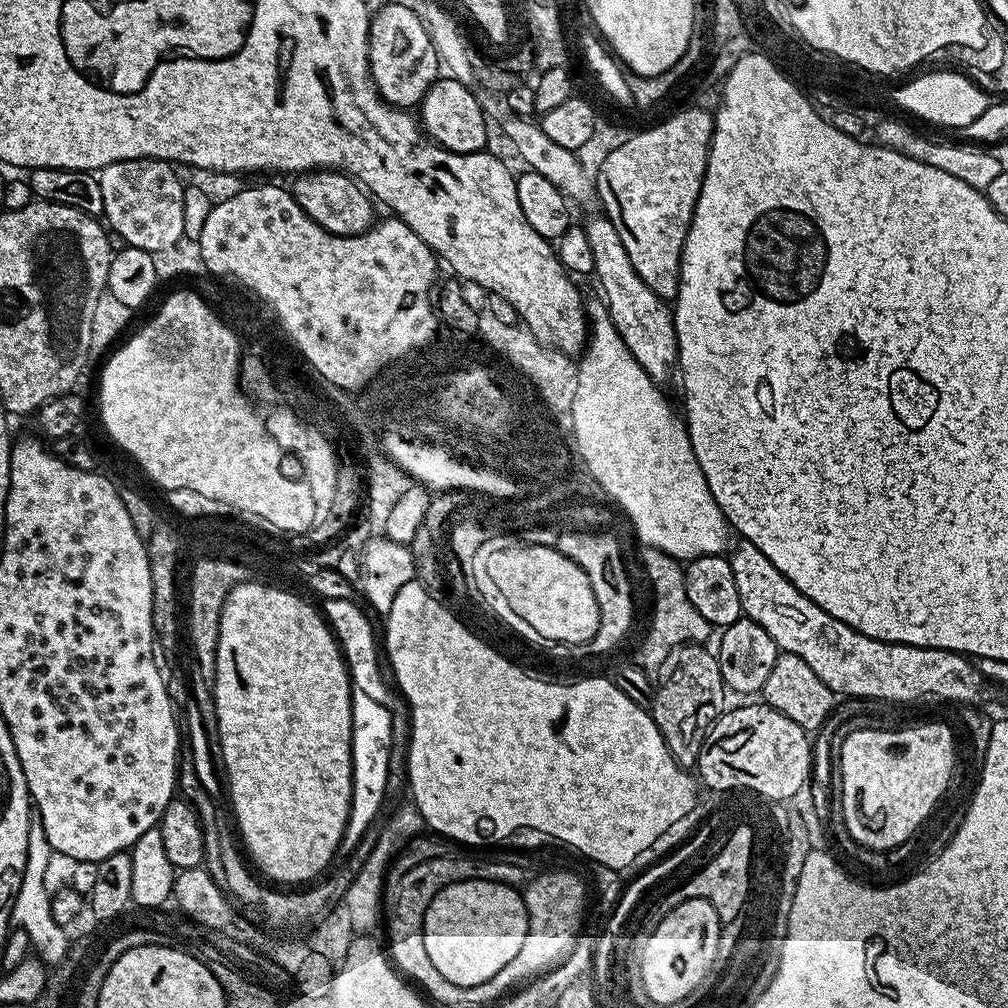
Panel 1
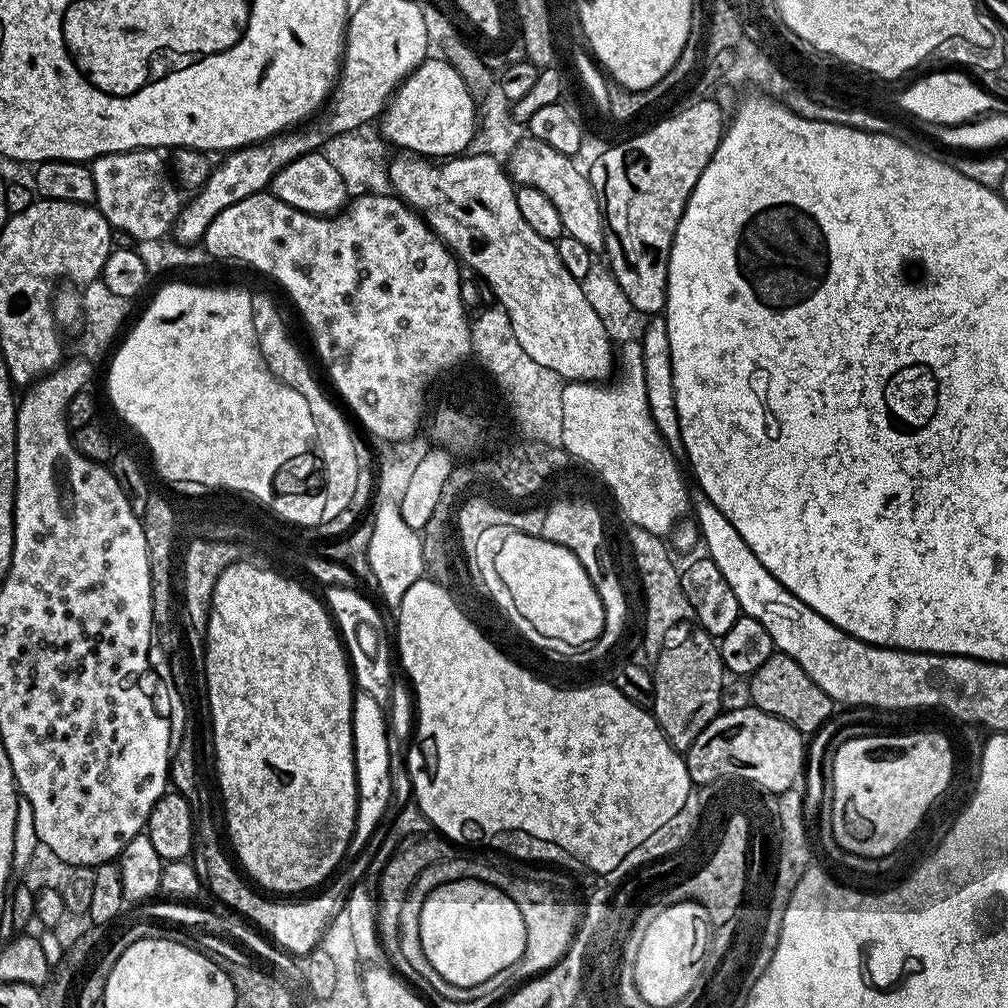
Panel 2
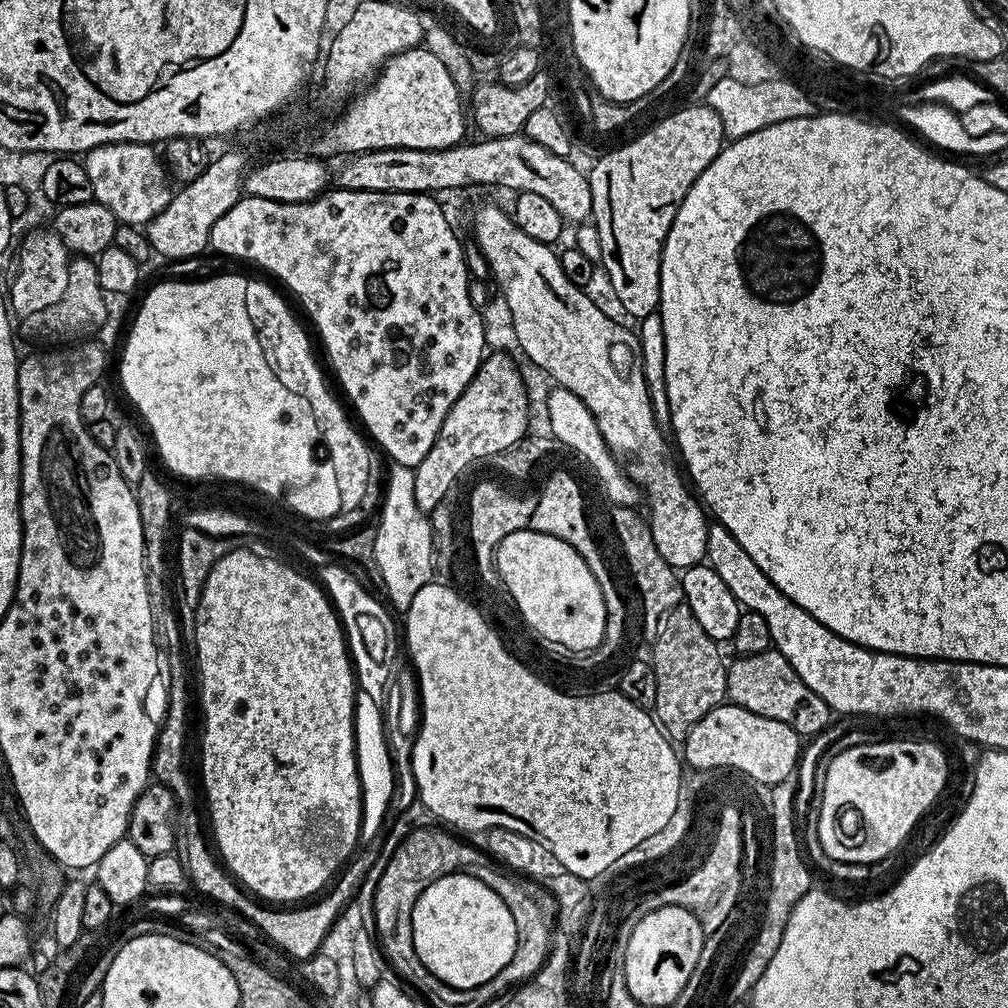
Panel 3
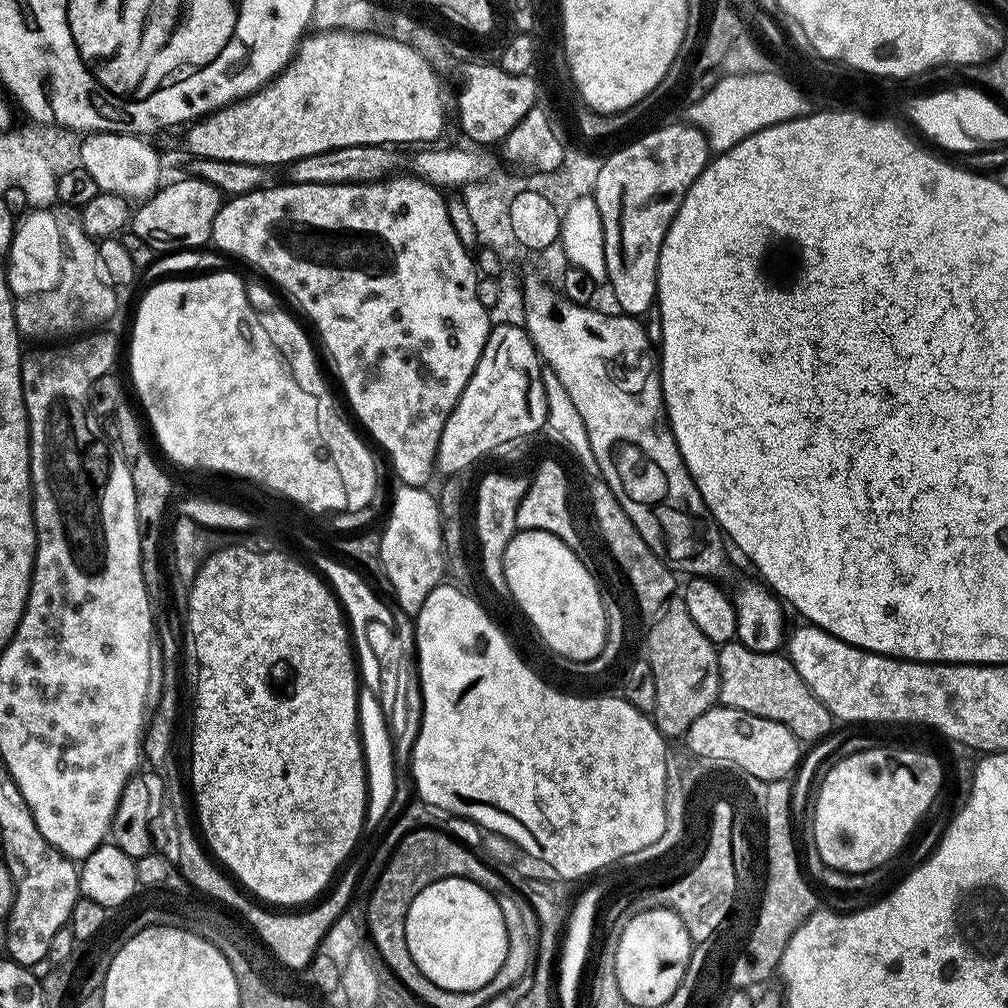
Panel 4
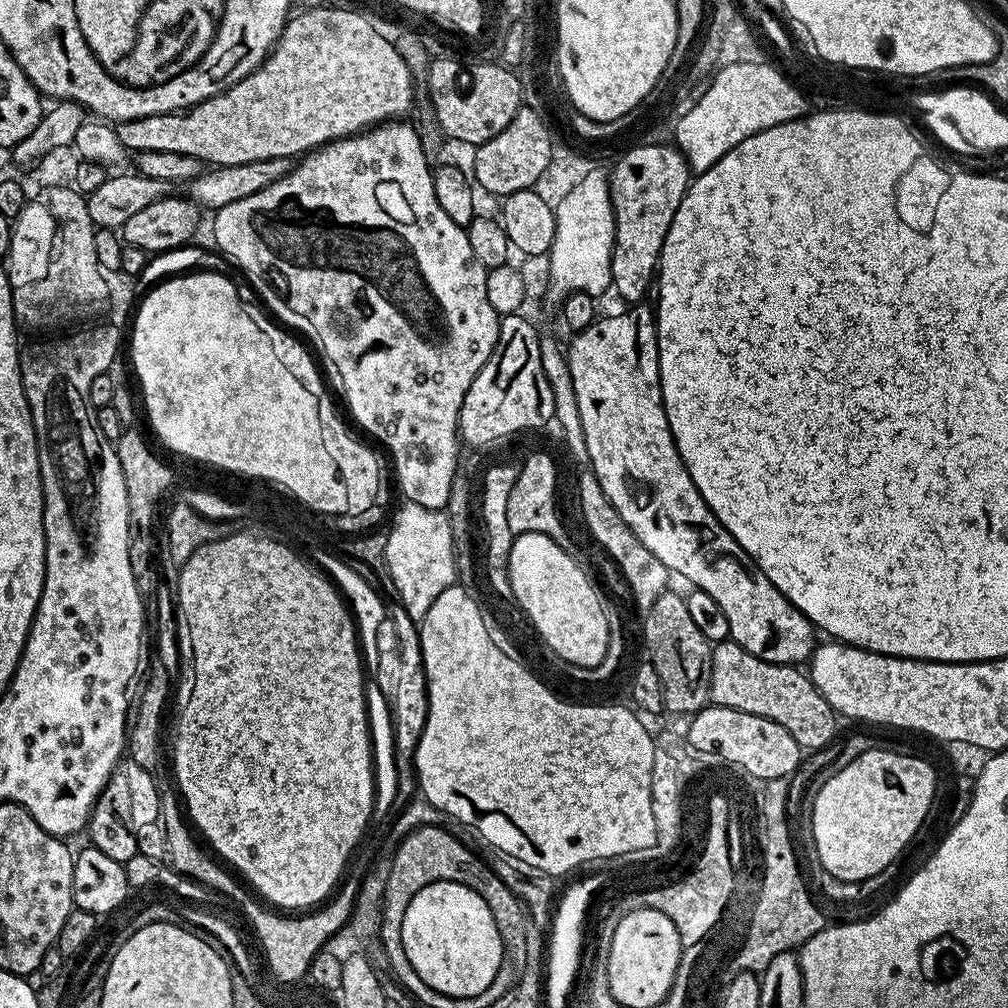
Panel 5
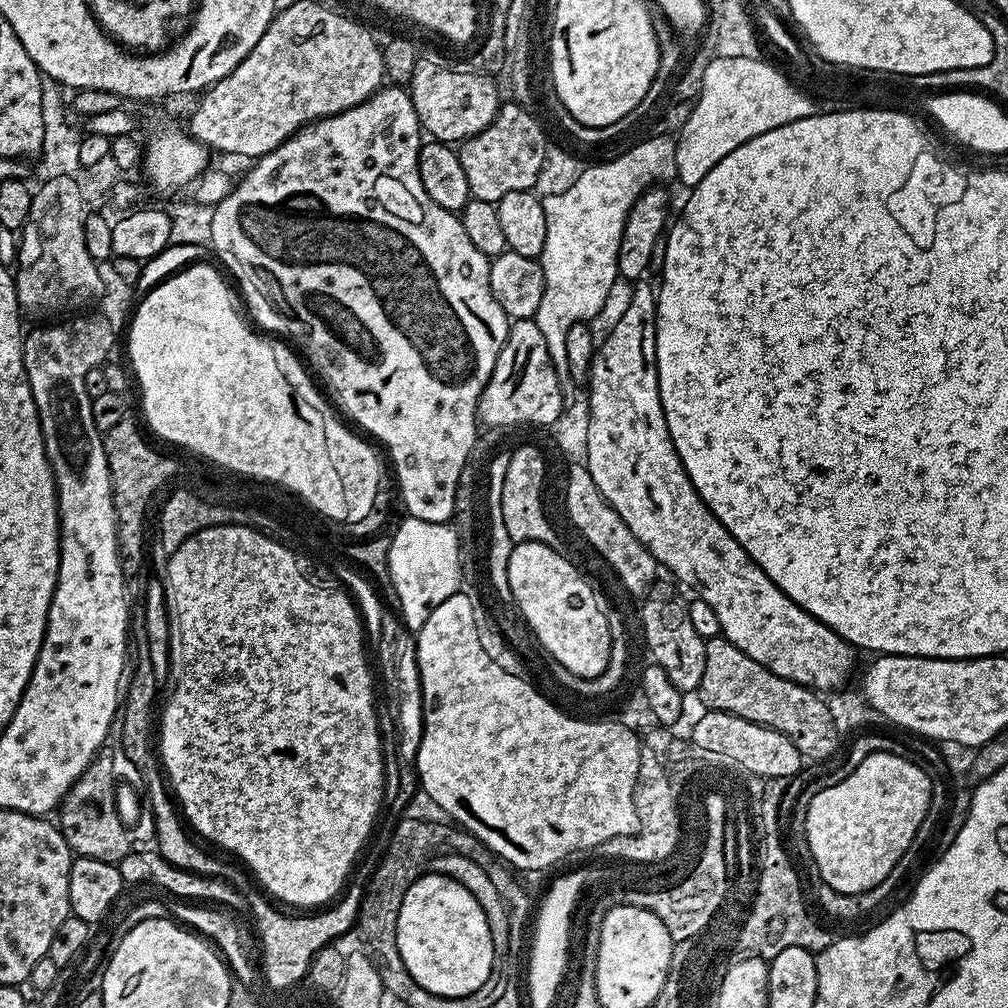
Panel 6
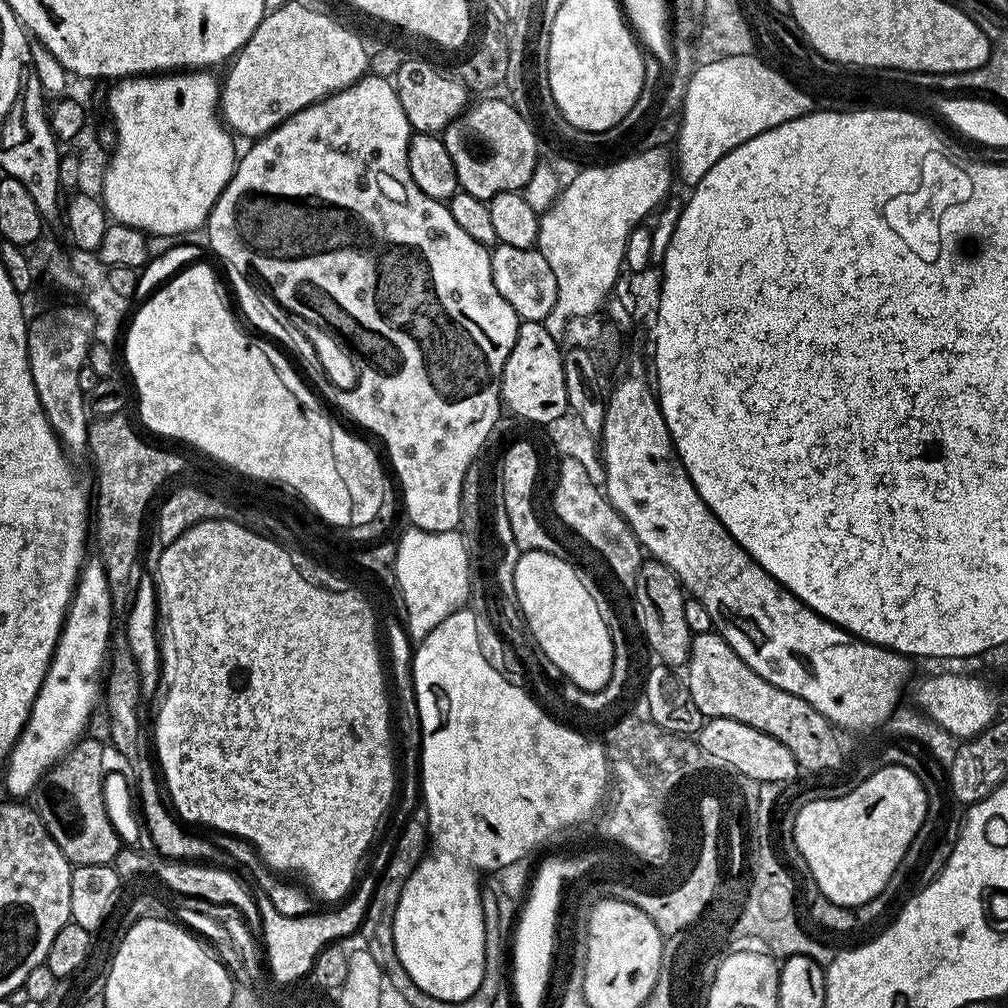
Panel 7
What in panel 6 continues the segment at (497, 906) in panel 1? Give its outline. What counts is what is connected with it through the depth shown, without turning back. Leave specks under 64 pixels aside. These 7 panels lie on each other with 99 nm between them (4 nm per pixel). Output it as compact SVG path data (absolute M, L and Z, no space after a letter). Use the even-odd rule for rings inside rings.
M421 874L406 890L397 918L397 948L410 978L432 995L469 996L492 976L494 942L490 926L478 898L470 894L467 883L448 876Z

